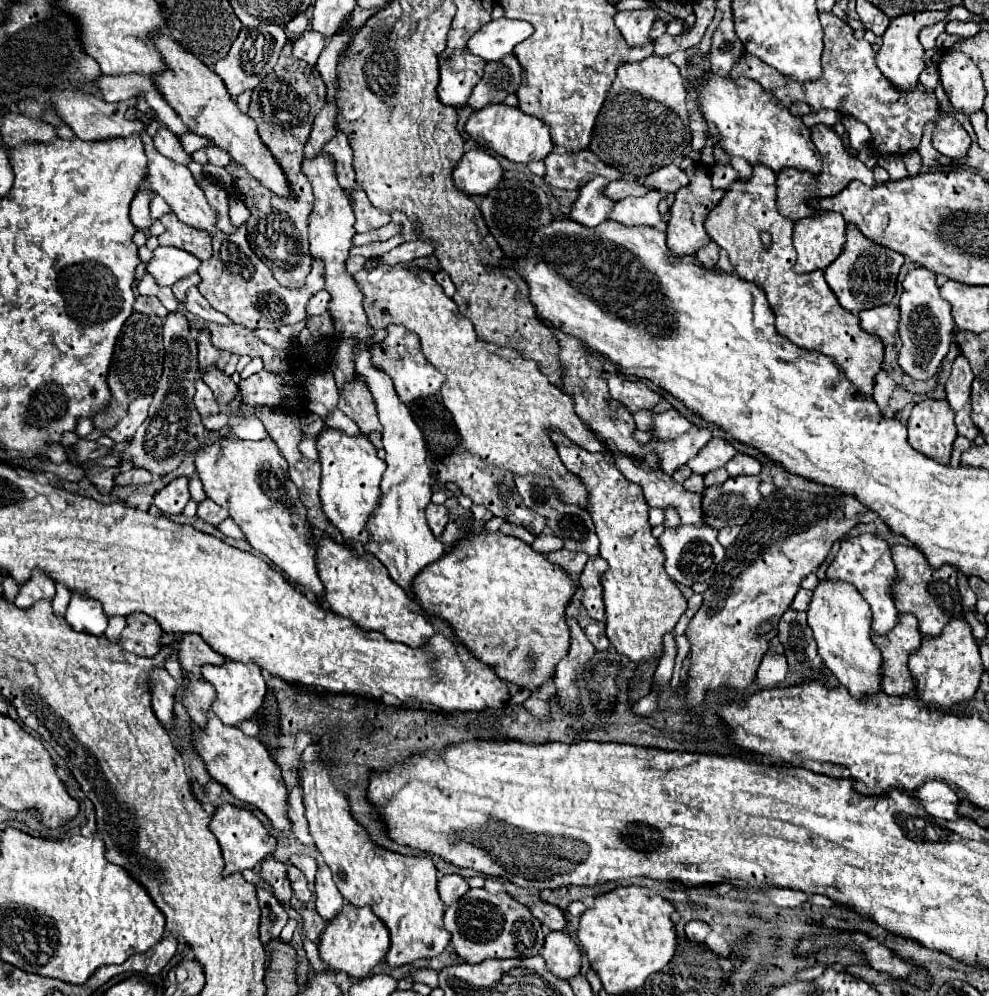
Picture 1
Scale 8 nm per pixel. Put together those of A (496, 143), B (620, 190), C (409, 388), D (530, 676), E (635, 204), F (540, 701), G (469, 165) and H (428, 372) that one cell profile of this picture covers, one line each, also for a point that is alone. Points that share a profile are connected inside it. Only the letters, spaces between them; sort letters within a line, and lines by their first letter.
A
B
C H
D
E
F
G

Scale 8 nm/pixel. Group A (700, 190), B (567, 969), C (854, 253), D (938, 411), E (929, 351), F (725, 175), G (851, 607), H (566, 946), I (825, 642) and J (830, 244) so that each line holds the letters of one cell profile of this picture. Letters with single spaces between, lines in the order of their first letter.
A
B H
C
D
E
F
G I
J

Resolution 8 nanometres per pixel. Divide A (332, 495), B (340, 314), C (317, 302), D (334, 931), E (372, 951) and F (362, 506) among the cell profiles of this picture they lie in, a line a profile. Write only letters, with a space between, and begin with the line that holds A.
A F
B
C
D E

